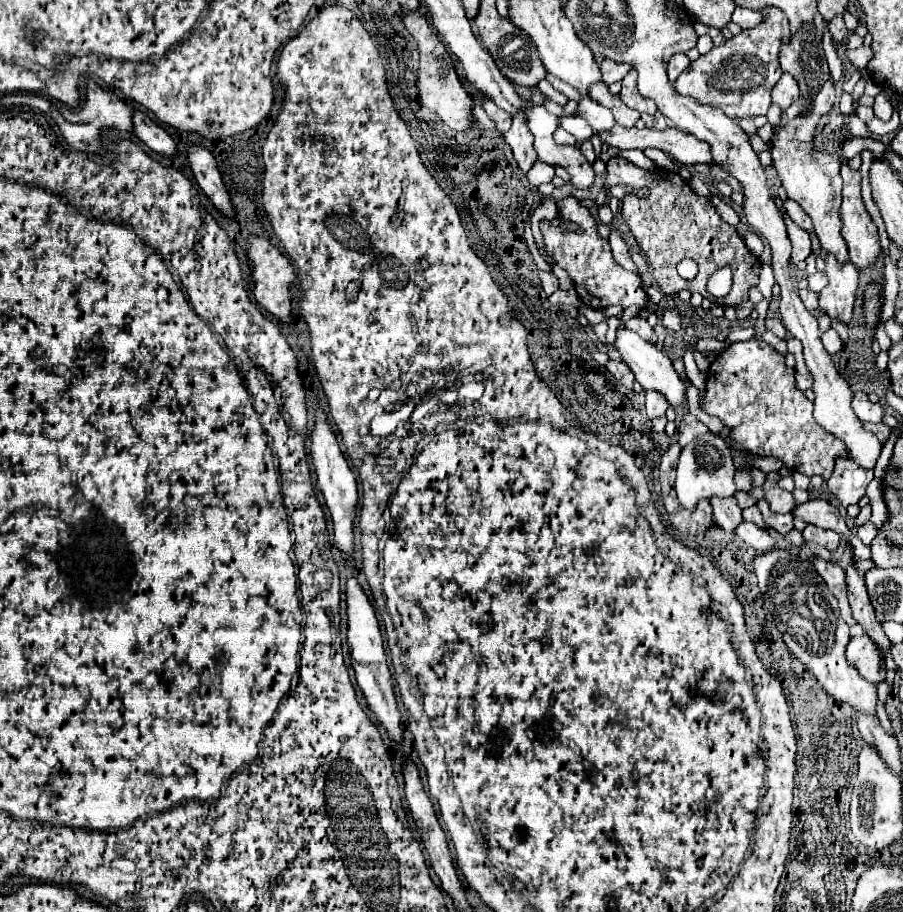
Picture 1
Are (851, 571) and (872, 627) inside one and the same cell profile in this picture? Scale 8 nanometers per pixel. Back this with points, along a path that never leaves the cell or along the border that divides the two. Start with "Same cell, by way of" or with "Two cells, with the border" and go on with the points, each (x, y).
Same cell, by way of (858, 604), (858, 615)

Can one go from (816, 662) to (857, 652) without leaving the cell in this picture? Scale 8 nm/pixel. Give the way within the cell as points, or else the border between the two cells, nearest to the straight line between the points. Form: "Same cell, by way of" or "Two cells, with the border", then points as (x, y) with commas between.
Two cells, with the border (846, 655), (849, 664), (853, 665), (858, 670), (858, 673), (866, 681), (869, 681), (873, 684), (877, 684)

